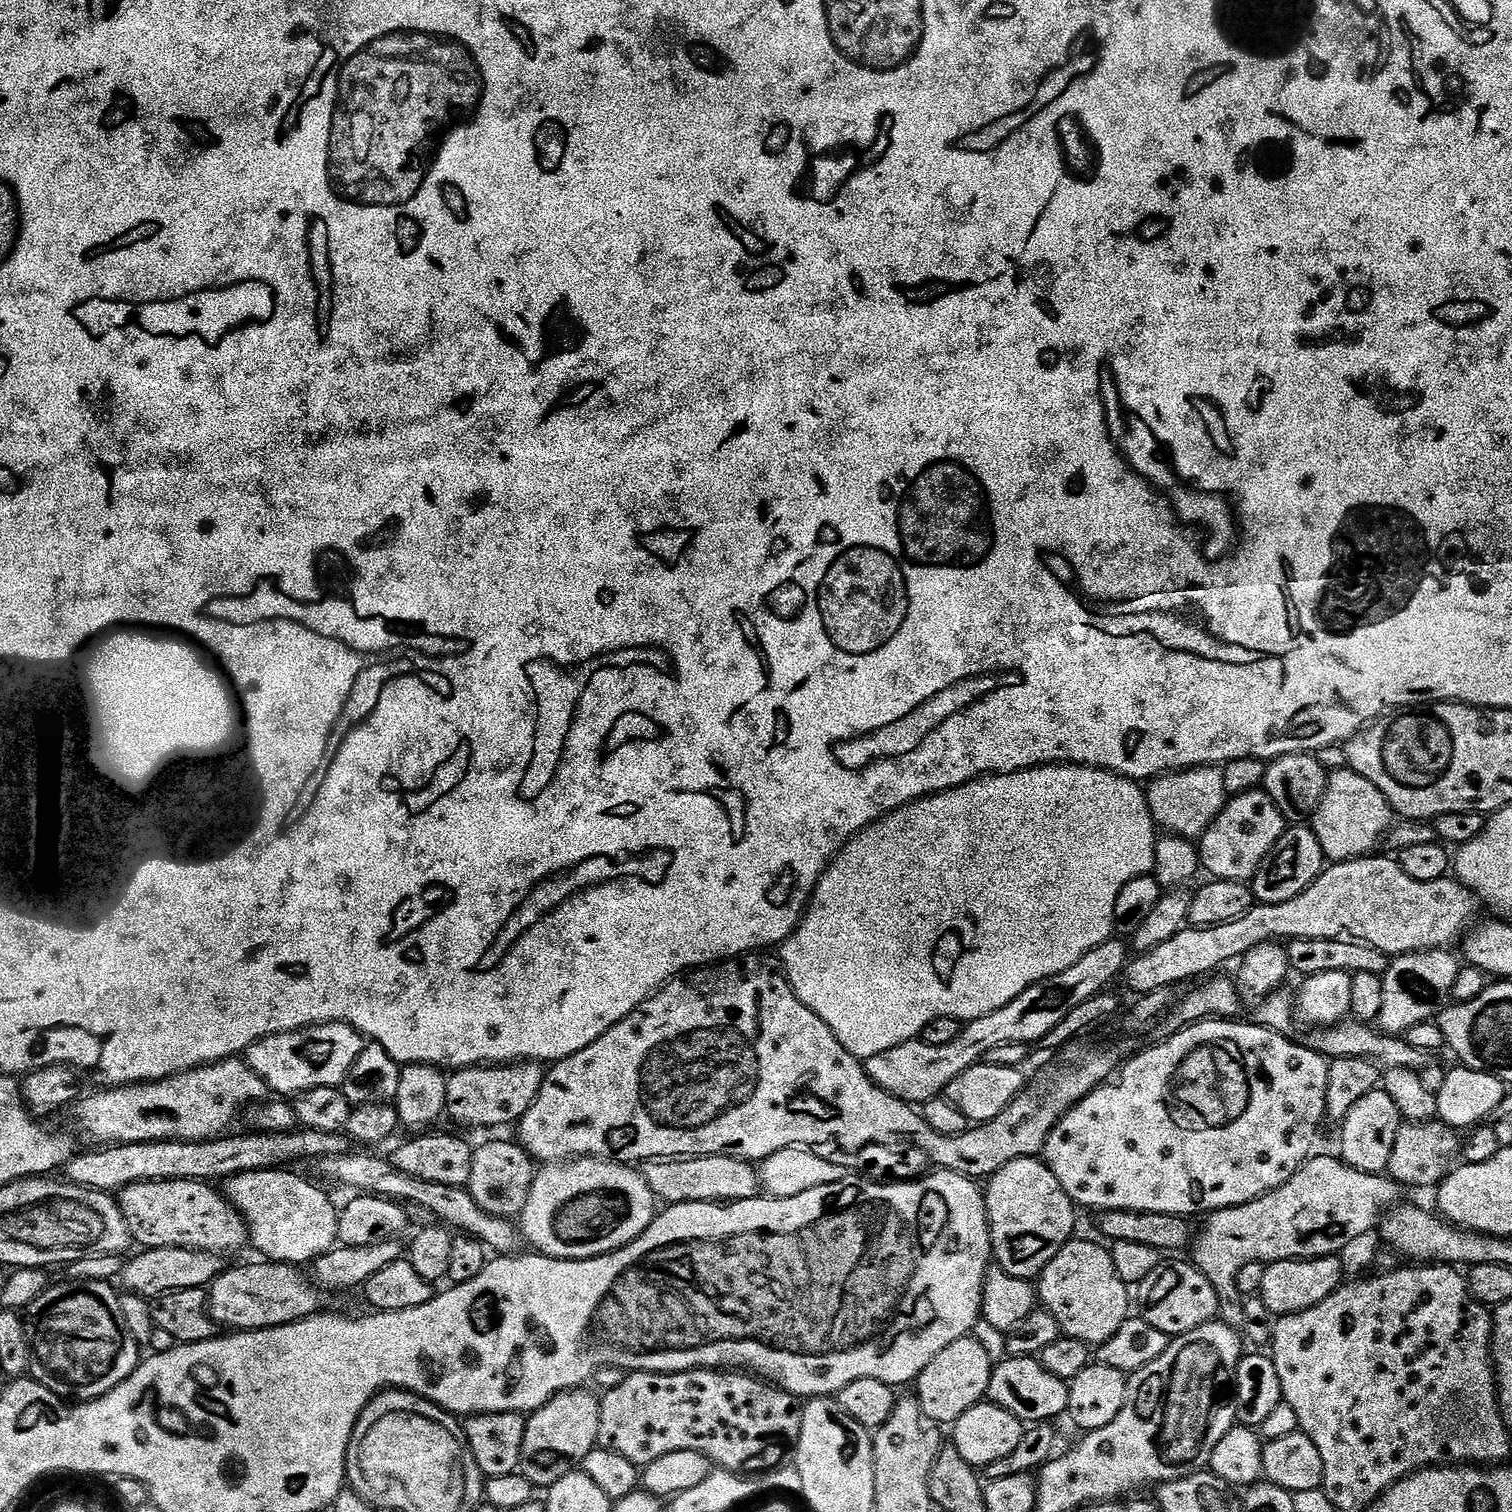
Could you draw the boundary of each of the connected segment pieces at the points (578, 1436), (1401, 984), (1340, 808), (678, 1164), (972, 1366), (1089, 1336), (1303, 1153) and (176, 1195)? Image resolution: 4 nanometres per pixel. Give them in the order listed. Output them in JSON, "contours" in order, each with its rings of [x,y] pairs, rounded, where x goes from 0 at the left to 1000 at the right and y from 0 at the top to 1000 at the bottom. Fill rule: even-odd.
{"contours":[[[[379,919],[370,921],[365,926],[362,926],[355,934],[349,937],[347,942],[347,953],[345,954],[345,964],[343,972],[343,976],[348,977],[355,985],[362,985],[366,980],[369,980],[374,975],[377,975],[389,962],[392,957],[395,957],[397,949],[396,940],[397,940],[397,926],[392,924],[389,919]]],[[[958,628],[933,630],[919,637],[921,638],[914,643],[914,668],[911,675],[913,683],[925,686],[952,673],[967,640],[966,636],[963,636],[959,630]]],[[[886,521],[876,524],[876,529],[867,540],[870,556],[876,563],[876,567],[881,570],[897,570],[904,563],[907,563],[913,558],[913,555],[917,554],[919,532],[912,524],[904,522],[899,524],[897,521]]],[[[482,765],[440,766],[427,769],[425,774],[435,794],[442,798],[456,795],[470,796],[485,794],[499,794],[504,788],[502,774],[495,768]]],[[[642,883],[636,884],[628,890],[626,890],[626,893],[623,893],[623,896],[620,896],[620,898],[618,898],[618,901],[612,903],[612,906],[610,906],[608,912],[604,915],[604,921],[612,937],[616,941],[617,939],[619,942],[632,942],[634,937],[639,935],[639,933],[653,924],[657,904],[657,900],[655,896],[652,896],[649,888]]],[[[707,820],[687,845],[687,860],[707,886],[715,886],[720,890],[731,889],[747,872],[747,850],[739,845],[735,827],[722,820]]],[[[800,673],[774,683],[772,686],[773,688],[753,696],[751,699],[749,698],[740,707],[737,714],[728,717],[698,743],[698,746],[690,756],[689,767],[697,776],[697,779],[700,779],[702,787],[705,787],[710,796],[715,800],[725,799],[724,800],[728,802],[745,800],[784,806],[794,804],[796,805],[797,803],[808,802],[809,799],[821,798],[844,786],[847,786],[862,771],[863,767],[868,764],[868,756],[870,754],[870,748],[872,747],[873,743],[876,743],[877,741],[879,702],[864,690],[856,690],[856,688],[851,688],[853,686],[850,683],[836,680],[830,676],[819,677],[820,676],[817,673]]],[[[110,780],[110,781],[97,781],[95,782],[84,784],[78,788],[78,796],[81,803],[85,809],[85,817],[88,821],[93,822],[93,826],[97,827],[99,825],[129,825],[130,828],[142,828],[144,829],[149,829],[148,828],[159,828],[165,823],[165,815],[164,813],[164,809],[161,807],[161,804],[151,795],[151,792],[148,790],[147,788],[143,788],[140,782],[134,780]]]]}

